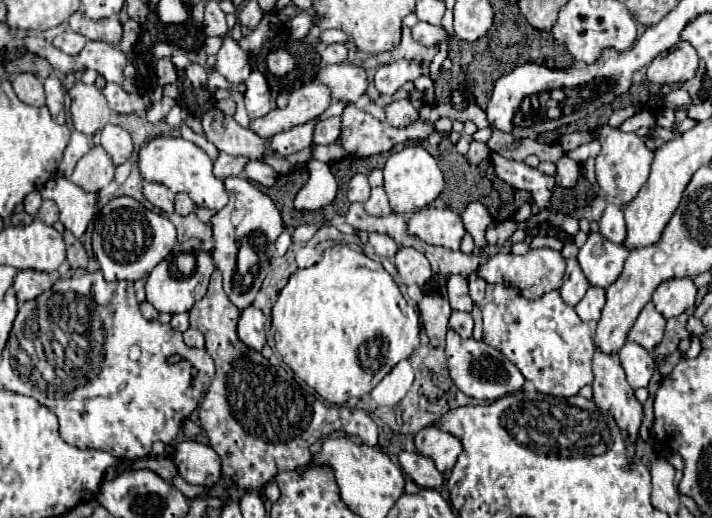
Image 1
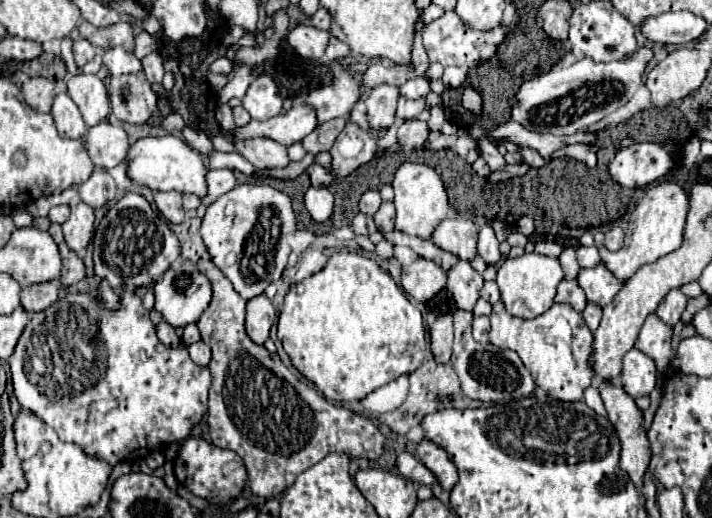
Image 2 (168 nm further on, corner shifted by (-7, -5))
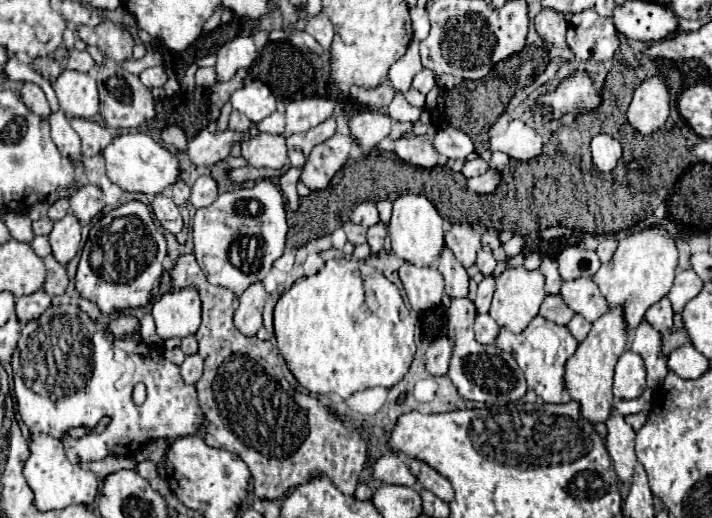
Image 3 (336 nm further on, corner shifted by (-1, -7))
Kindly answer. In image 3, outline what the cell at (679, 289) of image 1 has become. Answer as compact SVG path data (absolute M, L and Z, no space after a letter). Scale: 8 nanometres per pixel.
M664 296L662 300L658 300L656 304L652 304L646 312L646 322L656 328L658 332L668 332L672 328L672 306L670 306L670 300Z

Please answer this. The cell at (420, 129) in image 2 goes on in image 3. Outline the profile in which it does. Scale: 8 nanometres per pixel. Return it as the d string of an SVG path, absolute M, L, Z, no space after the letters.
M414 136L414 138L400 138L396 140L396 154L414 166L434 168L438 164L438 154L432 148L428 136Z

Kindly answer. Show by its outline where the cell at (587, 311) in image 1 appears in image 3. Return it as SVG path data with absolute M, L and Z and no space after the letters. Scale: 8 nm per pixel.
M576 314L570 322L568 322L568 330L570 330L570 334L578 340L578 342L584 342L584 338L588 336L588 332L590 332L590 322L588 320L584 320L580 314Z

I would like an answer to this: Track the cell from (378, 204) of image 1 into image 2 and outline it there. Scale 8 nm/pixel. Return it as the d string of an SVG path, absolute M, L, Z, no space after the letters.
M382 202L382 206L378 208L378 212L374 214L374 222L378 224L380 230L388 232L388 230L394 230L394 204L392 202Z

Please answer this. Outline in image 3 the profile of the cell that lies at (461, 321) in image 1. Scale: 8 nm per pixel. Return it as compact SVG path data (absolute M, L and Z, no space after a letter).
M478 314L474 330L476 330L476 340L480 344L494 344L498 336L498 324L490 318L490 314Z

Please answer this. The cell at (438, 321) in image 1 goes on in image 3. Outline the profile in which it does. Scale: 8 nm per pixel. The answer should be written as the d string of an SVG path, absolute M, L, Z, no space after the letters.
M446 336L434 340L428 348L428 358L426 358L426 370L434 376L444 376L448 372L448 362L450 362L450 342Z

